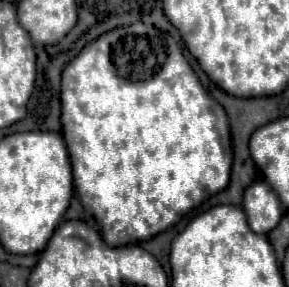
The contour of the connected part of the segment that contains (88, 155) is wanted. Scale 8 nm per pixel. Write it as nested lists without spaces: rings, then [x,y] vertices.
[[[143,22],[125,26],[125,28],[115,28],[97,40],[93,40],[87,48],[83,48],[63,70],[61,78],[61,124],[63,124],[63,138],[71,156],[73,164],[73,182],[75,190],[79,194],[79,200],[83,208],[93,214],[93,218],[99,222],[103,240],[109,246],[127,246],[135,242],[143,242],[157,236],[159,233],[173,226],[195,206],[199,206],[205,198],[221,192],[229,184],[229,174],[231,174],[231,162],[233,162],[233,152],[231,152],[231,136],[229,136],[229,122],[227,114],[221,104],[217,104],[209,92],[201,86],[199,78],[191,70],[189,62],[185,60],[181,46],[165,32],[145,26]]]

